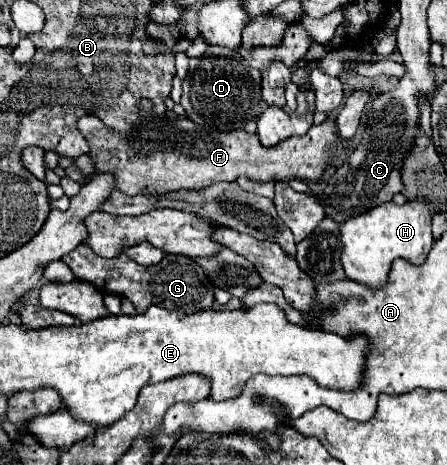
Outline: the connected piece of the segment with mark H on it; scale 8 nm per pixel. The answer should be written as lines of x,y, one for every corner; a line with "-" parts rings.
395,202
381,204
369,212
363,212
341,224
341,266
349,280
365,286
379,288
387,282
393,260
403,258
415,266
423,264
431,246
431,214
423,202
407,202
397,206

